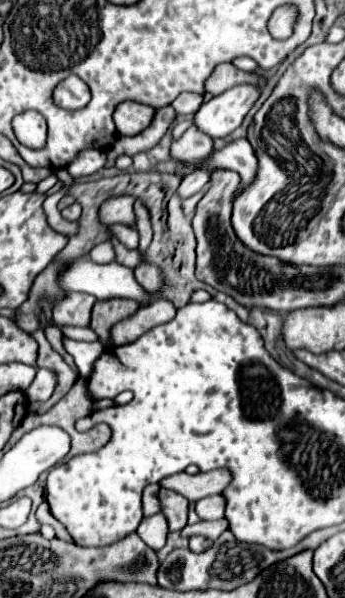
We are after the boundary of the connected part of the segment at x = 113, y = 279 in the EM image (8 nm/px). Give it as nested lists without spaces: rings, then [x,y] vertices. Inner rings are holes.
[[[89,257],[75,259],[61,273],[61,287],[65,291],[83,291],[83,293],[89,293],[89,295],[93,295],[99,301],[105,301],[105,299],[133,299],[139,307],[145,307],[151,301],[151,293],[145,291],[137,283],[133,271],[129,267],[125,267],[125,265],[119,265],[117,261],[111,261],[107,265],[99,265],[99,263],[91,261]]]

